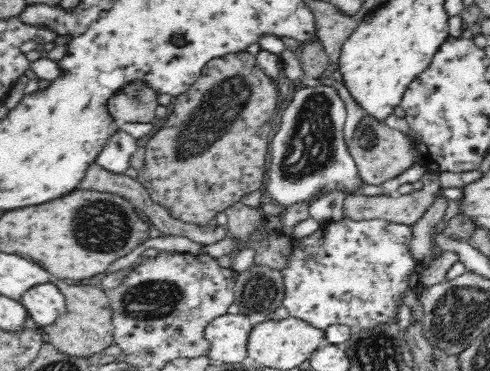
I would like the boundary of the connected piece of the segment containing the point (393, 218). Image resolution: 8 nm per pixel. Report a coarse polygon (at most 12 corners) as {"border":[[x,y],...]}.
{"border":[[426,170],[410,194],[346,195],[343,216],[410,227],[441,188]]}

